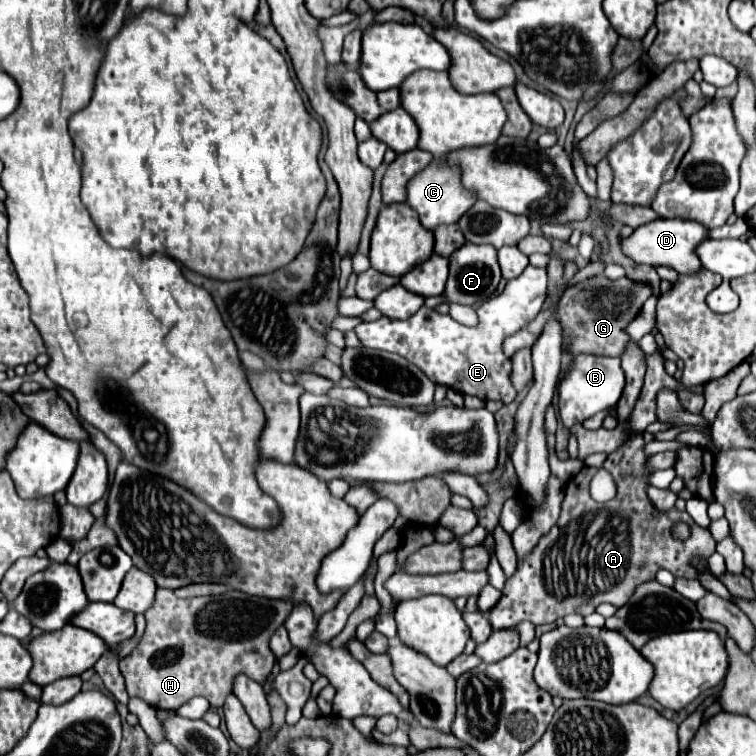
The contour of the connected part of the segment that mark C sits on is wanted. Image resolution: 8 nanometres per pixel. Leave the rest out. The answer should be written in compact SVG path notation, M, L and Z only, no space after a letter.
M437 161L429 165L427 171L421 171L407 183L407 205L419 215L419 221L425 229L433 231L437 225L451 225L457 223L459 217L473 207L477 199L461 187L461 181L457 179L457 171L449 171L449 167L437 167Z

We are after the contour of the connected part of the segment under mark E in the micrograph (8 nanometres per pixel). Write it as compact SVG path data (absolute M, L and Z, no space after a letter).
M529 265L517 279L511 279L507 283L503 293L487 299L485 303L481 303L481 307L477 307L479 325L473 329L457 323L451 315L441 315L423 305L405 321L391 321L381 317L377 321L357 325L355 333L361 345L397 353L409 359L413 365L421 367L421 371L425 371L429 379L435 379L435 383L447 385L457 393L475 395L483 401L499 399L503 403L511 403L517 391L509 381L511 361L503 355L501 343L505 335L513 335L513 331L519 331L541 311L545 301L545 283L545 269Z

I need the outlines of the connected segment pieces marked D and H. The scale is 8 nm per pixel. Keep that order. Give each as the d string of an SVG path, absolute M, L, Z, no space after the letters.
M655 219L635 229L631 237L621 239L621 247L623 247L623 253L631 257L635 263L647 263L653 267L669 265L677 273L691 275L691 273L698 273L702 268L697 256L697 247L707 239L709 239L709 229L701 223L695 223L689 219Z
M157 589L157 597L153 607L145 613L147 629L141 647L119 663L121 675L127 677L127 693L129 697L139 697L147 705L163 711L177 711L191 697L205 697L211 707L223 707L225 697L231 693L233 677L239 673L249 675L257 683L263 683L273 669L275 655L269 649L269 635L285 623L293 601L289 599L267 599L247 595L235 589L229 589L217 597L191 597L179 599L169 589Z

